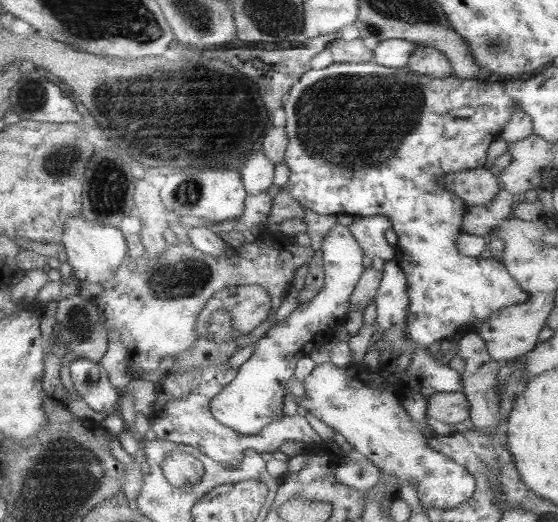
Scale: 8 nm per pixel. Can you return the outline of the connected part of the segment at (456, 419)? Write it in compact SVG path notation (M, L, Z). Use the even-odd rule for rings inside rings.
M463 391L456 393L430 392L427 415L458 427L471 417L471 403Z

